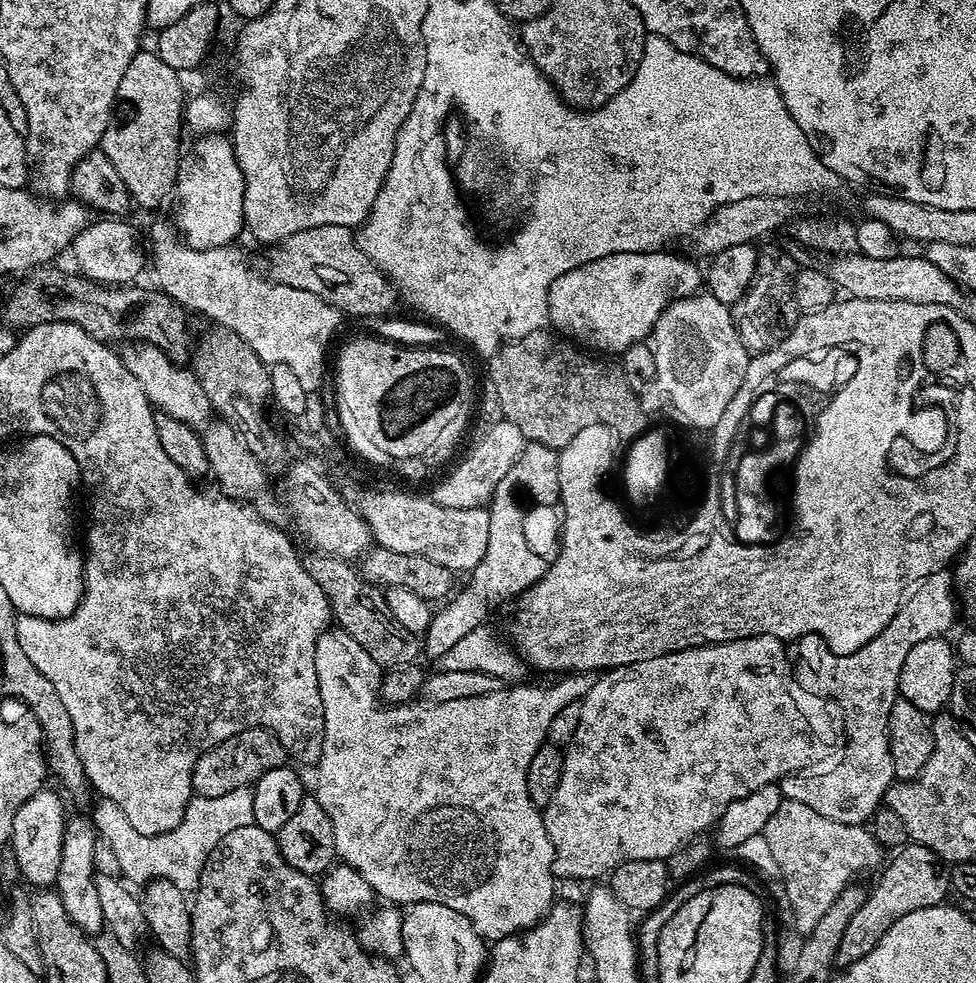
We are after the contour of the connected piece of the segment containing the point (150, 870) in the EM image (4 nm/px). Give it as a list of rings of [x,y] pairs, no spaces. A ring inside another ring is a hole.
[[[251,787],[230,790],[230,794],[222,794],[219,798],[193,795],[182,822],[178,822],[174,830],[157,836],[138,834],[118,805],[103,798],[97,801],[96,809],[90,812],[90,819],[103,843],[104,840],[108,843],[120,867],[119,875],[125,881],[133,880],[137,886],[143,886],[149,880],[169,880],[185,894],[195,893],[200,885],[200,871],[223,836],[230,834],[230,830],[238,830],[238,826],[254,824],[254,794]]]

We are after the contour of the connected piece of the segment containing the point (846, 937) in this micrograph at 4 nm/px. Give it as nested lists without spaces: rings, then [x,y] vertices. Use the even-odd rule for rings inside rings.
[[[908,842],[893,856],[896,857],[889,864],[887,861],[883,865],[876,885],[867,889],[862,906],[854,910],[854,918],[850,918],[846,930],[842,930],[840,952],[836,956],[837,965],[847,966],[870,954],[870,950],[878,946],[882,934],[886,934],[886,930],[890,930],[890,926],[894,926],[898,918],[906,918],[906,914],[914,914],[914,910],[926,910],[949,899],[949,873],[940,872],[942,862],[929,848]]]

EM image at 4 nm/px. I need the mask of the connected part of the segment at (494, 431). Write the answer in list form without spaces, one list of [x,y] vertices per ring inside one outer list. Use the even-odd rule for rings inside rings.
[[[496,418],[496,421],[481,434],[480,441],[465,456],[459,457],[460,471],[436,492],[436,497],[440,500],[438,506],[470,510],[491,504],[492,497],[501,491],[500,483],[508,480],[508,472],[514,466],[514,462],[518,462],[525,443],[522,430],[518,430],[514,422]]]

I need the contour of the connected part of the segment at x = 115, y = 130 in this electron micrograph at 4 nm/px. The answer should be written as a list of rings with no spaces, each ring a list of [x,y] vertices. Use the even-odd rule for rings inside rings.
[[[141,50],[131,59],[126,72],[119,82],[114,119],[104,132],[102,151],[114,170],[118,170],[122,182],[126,182],[126,190],[130,190],[133,201],[144,208],[156,208],[164,199],[173,195],[176,186],[176,175],[180,172],[180,128],[185,127],[184,106],[186,95],[181,82],[181,73],[173,70],[162,58],[152,50]]]

